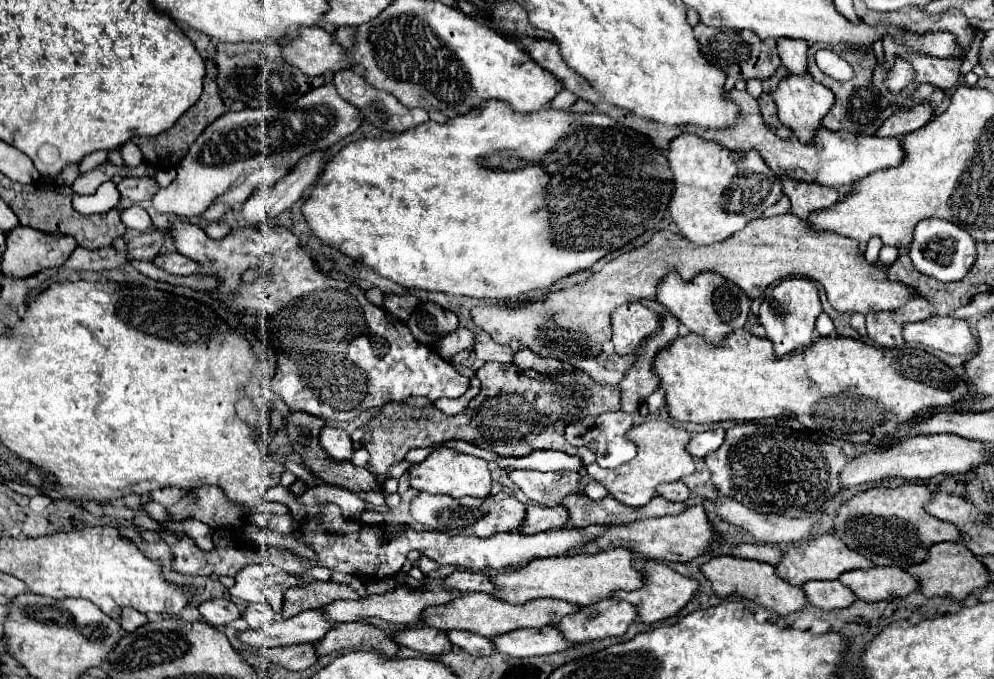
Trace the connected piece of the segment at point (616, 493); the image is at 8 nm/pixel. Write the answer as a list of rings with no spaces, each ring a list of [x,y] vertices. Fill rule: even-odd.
[[[655,417],[655,419],[649,419],[649,421],[633,427],[629,431],[629,437],[633,437],[633,441],[637,441],[637,457],[633,457],[633,461],[629,461],[617,469],[601,469],[597,463],[587,465],[587,473],[595,481],[605,485],[609,489],[609,493],[613,497],[617,497],[617,501],[621,501],[629,507],[643,507],[657,495],[657,485],[679,481],[687,475],[695,473],[693,457],[685,449],[691,435],[685,429],[673,427],[669,421]]]

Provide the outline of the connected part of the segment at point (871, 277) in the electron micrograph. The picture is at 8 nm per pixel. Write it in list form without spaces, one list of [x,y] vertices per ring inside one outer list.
[[[787,213],[755,219],[739,233],[707,247],[693,245],[671,231],[657,231],[651,241],[607,261],[599,273],[591,273],[583,283],[551,291],[541,301],[521,301],[515,305],[499,303],[499,307],[477,305],[471,315],[473,321],[499,345],[519,341],[521,347],[559,361],[573,357],[599,357],[603,343],[611,339],[611,313],[625,303],[655,299],[657,281],[671,269],[685,269],[687,279],[705,269],[717,271],[745,289],[751,299],[757,299],[777,279],[809,277],[825,287],[831,307],[841,313],[899,309],[911,293],[905,285],[885,281],[885,277],[881,277],[883,265],[869,265],[857,241],[831,231],[817,231],[807,219]]]

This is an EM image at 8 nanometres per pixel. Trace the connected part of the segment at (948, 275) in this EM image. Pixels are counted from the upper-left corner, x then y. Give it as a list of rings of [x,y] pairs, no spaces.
[[[923,219],[915,229],[915,239],[911,243],[909,257],[915,265],[915,269],[919,269],[921,273],[925,273],[929,277],[935,277],[939,281],[959,281],[961,277],[965,277],[965,273],[975,263],[977,251],[975,251],[973,237],[969,237],[969,233],[965,233],[951,221]]]

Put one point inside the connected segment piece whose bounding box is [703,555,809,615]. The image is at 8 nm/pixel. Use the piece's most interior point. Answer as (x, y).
(730, 576)

